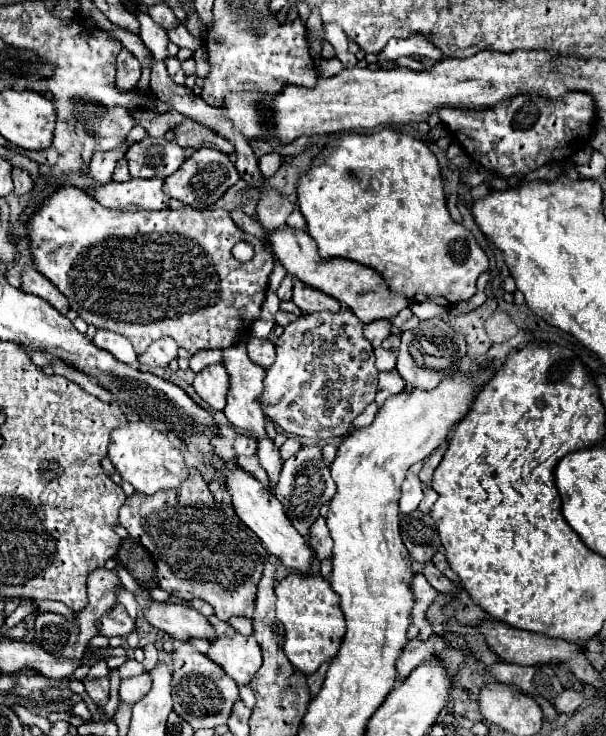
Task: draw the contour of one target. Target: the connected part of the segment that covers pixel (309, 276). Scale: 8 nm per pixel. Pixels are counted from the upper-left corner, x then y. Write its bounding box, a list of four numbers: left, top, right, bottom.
[266,227,408,323]

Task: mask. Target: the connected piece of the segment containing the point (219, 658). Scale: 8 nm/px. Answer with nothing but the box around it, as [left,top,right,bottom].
[206,635,262,685]

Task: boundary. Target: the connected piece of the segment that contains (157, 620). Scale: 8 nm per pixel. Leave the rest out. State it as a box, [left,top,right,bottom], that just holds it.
[142,603,216,641]

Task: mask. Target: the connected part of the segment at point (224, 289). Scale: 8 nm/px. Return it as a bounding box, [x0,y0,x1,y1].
[28,187,274,355]

